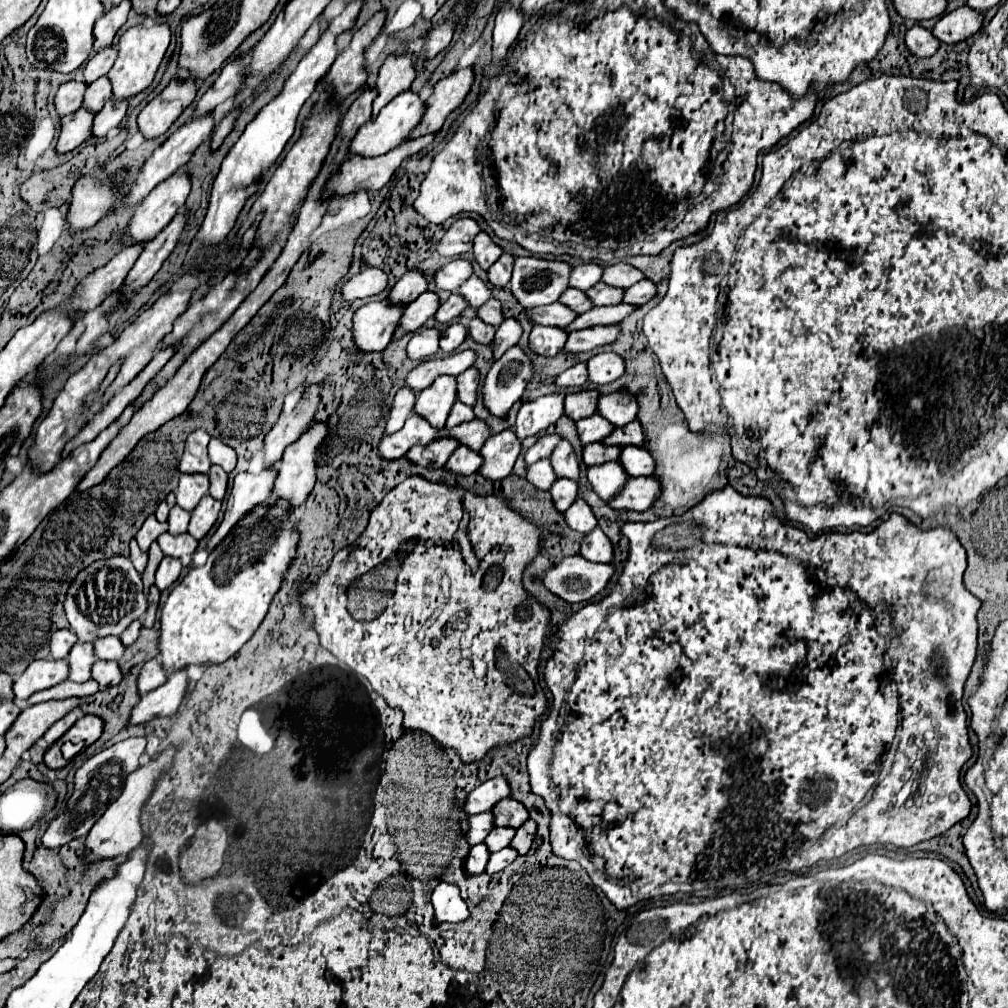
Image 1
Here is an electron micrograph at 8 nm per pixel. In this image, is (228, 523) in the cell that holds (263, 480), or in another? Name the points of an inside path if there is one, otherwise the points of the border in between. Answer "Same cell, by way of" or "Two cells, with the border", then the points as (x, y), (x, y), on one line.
Same cell, by way of (250, 498)

